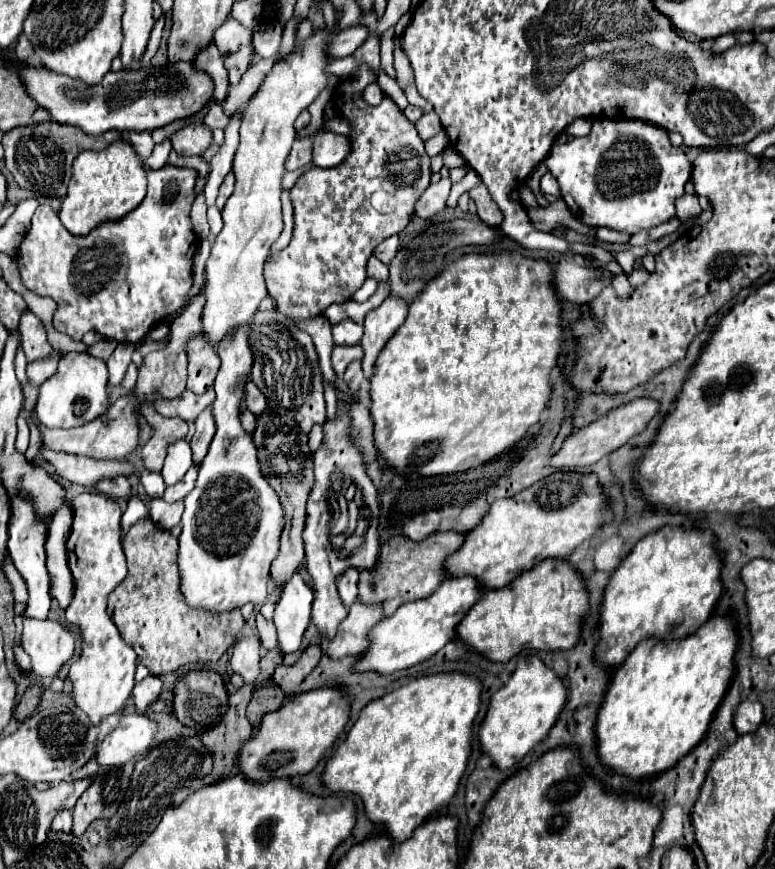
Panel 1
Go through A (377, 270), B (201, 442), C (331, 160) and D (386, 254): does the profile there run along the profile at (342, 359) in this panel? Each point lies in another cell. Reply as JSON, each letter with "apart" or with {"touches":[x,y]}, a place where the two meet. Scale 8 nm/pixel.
{"A":"apart","B":"apart","C":"apart","D":"apart"}

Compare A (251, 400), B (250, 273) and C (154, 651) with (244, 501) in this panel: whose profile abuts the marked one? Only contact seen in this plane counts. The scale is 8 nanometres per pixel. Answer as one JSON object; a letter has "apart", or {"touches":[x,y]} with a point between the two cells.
{"A":{"touches":[244,388]},"B":{"touches":[232,331]},"C":{"touches":[183,596]}}

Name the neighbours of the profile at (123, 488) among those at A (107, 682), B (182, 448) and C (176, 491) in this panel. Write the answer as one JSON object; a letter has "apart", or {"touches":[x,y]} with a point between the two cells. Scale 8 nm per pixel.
{"A":{"touches":[106,495]},"B":"apart","C":"apart"}

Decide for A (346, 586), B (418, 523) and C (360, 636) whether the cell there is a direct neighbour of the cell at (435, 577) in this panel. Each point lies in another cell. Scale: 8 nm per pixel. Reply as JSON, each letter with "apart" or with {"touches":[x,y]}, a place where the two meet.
{"A":{"touches":[358,585]},"B":{"touches":[419,541]},"C":{"touches":[374,604]}}

